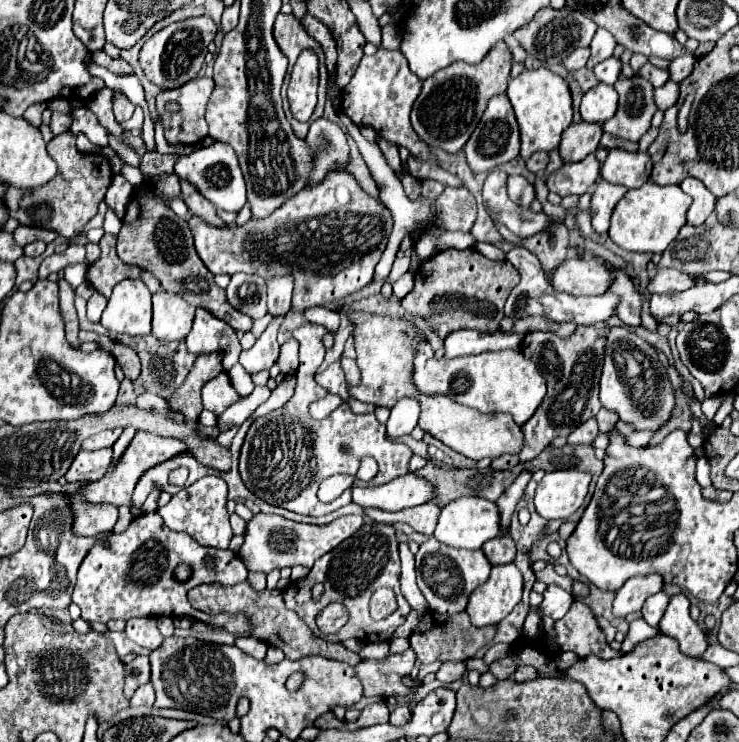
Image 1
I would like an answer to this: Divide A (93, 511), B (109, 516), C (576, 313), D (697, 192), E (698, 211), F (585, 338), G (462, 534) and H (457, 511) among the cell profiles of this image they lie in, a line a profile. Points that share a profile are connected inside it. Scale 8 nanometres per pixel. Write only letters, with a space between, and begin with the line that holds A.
A B
C
D E
F
G H

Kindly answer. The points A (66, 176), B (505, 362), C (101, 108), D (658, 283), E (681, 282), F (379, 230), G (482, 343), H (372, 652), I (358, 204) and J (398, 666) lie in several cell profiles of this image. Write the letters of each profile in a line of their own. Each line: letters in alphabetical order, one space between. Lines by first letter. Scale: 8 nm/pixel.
A
B
C
D E
F I
G
H
J

